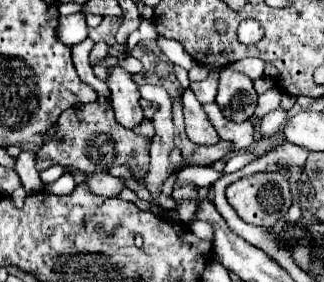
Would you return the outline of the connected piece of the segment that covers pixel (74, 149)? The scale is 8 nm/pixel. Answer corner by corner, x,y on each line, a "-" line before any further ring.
94,101
78,107
66,109
58,117
58,127
54,137
38,151
36,169
44,171
52,165
72,167
80,173
100,173
108,171
114,165
126,165
134,177
144,177
148,171
148,139
136,135
134,131
122,127
114,119
110,101

